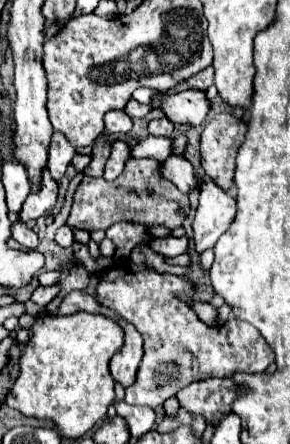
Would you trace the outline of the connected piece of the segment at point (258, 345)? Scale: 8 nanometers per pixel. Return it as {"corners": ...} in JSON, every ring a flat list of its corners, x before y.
{"corners":[[121,261,109,267,99,275,97,281,97,303,109,309,115,309,123,319,127,319,135,329,143,335,143,359,137,371,137,379,133,385,125,389,125,401,131,405,149,405,151,409,163,405,165,399,175,397,179,389,185,385,191,385,193,381,207,379,207,377,233,377,235,373,263,373,273,363,273,351,269,349,267,341,261,337,261,333,245,323,245,321,229,321,223,327,209,327,205,325,193,307,177,297,177,293,185,293,191,301,195,301,195,295,199,289,193,285,187,277,177,277,171,273,157,273,149,265,133,263,133,261]]}

